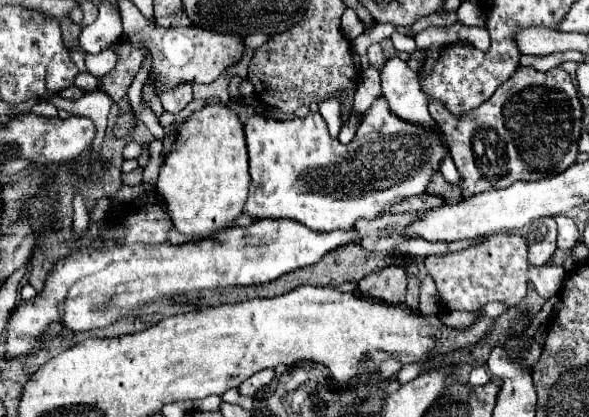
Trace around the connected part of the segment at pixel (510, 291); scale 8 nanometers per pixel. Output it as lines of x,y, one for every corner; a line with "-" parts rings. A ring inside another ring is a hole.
493,234
483,244
467,248
467,250
443,254
443,256
427,256
423,264
425,264
427,274
435,280
441,306
449,312
481,310
491,300
517,306
525,298
529,282
533,282
535,290
543,298
551,298
559,292
561,282
565,280
563,266
535,268
533,264
529,264
527,242
519,234

